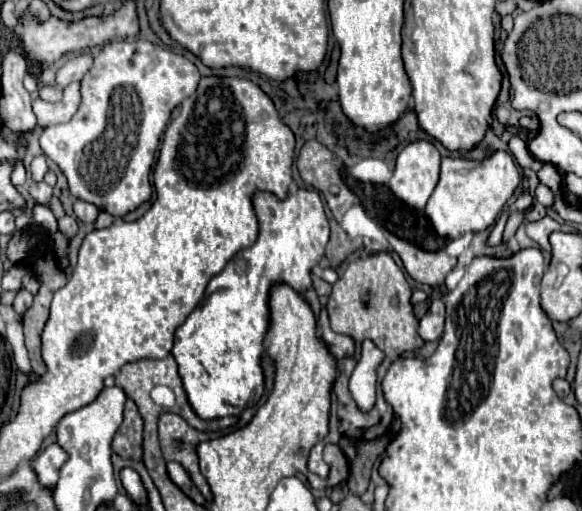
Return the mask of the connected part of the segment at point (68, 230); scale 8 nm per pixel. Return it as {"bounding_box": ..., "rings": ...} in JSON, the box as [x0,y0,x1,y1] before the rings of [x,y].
{"bounding_box":[58,215,78,239],"rings":[[[64,215],[62,219],[58,219],[58,231],[60,231],[62,235],[66,235],[68,239],[72,239],[72,237],[78,233],[78,223],[76,223],[76,219],[70,217],[70,215]]]}

